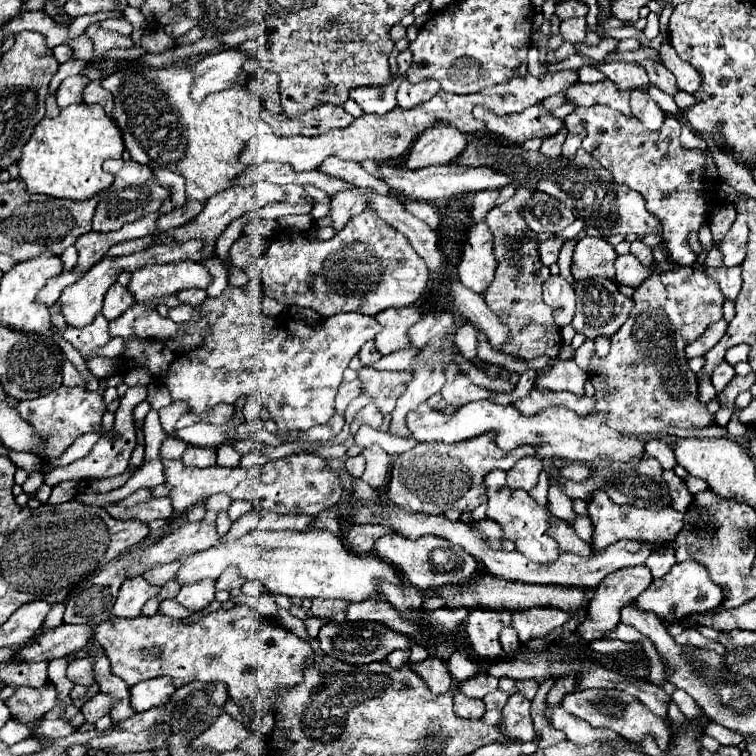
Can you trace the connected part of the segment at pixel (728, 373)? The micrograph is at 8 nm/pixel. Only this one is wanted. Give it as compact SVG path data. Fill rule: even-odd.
M721 362L717 368L715 368L715 374L713 374L713 378L711 378L711 382L713 382L713 386L715 386L715 390L717 392L721 392L729 382L731 382L731 378L735 376L735 372L733 372L733 366L729 364L729 362Z

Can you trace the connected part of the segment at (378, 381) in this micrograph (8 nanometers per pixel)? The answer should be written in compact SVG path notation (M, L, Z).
M363 366L359 370L359 380L363 382L363 392L375 398L375 406L383 414L391 414L397 396L403 392L403 386L407 386L407 382L411 380L411 372L379 372Z

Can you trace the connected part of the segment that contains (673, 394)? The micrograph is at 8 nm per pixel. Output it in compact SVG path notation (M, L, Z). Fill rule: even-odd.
M681 266L681 268L675 268L671 272L665 272L665 274L653 274L649 276L641 286L635 288L635 294L631 296L633 300L633 310L627 318L627 322L621 326L621 330L617 330L613 336L611 336L611 352L605 356L605 358L591 358L591 380L593 380L593 386L595 386L595 412L607 412L607 424L621 432L621 434L631 434L631 436L639 436L639 434L665 434L667 426L677 426L677 428L703 428L707 424L713 422L713 414L709 414L709 410L705 406L699 404L697 400L697 390L695 390L695 374L689 370L687 366L687 360L685 360L685 346L687 342L693 342L695 338L699 338L699 334L703 334L703 330L711 324L711 322L717 322L721 320L723 312L721 312L721 306L725 302L723 294L719 294L719 286L715 286L715 280L713 278L707 278L703 274L701 268L687 268L687 266Z

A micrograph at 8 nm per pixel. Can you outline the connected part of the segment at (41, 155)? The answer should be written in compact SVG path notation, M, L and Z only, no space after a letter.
M73 104L69 108L63 108L57 118L43 118L37 126L31 138L25 142L21 160L17 162L19 166L19 178L25 182L27 192L33 194L47 194L55 198L71 198L71 200L85 200L101 190L109 188L113 184L113 174L105 172L101 164L107 158L121 158L125 146L123 138L119 134L119 128L111 118L103 112L101 106L89 106L89 104Z

